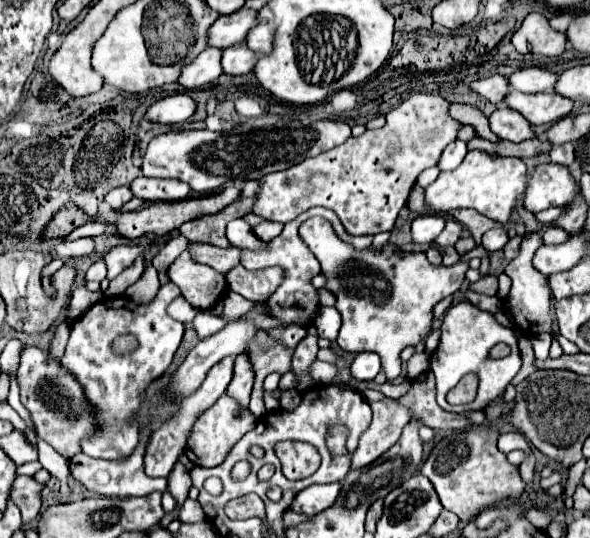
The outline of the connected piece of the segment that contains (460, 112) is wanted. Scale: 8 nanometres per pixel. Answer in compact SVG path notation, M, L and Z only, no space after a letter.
M450 104L450 110L448 112L460 124L474 126L474 130L478 132L478 136L482 136L486 140L488 138L490 140L498 140L498 136L492 134L492 130L488 128L488 118L476 106L470 106L470 104Z

